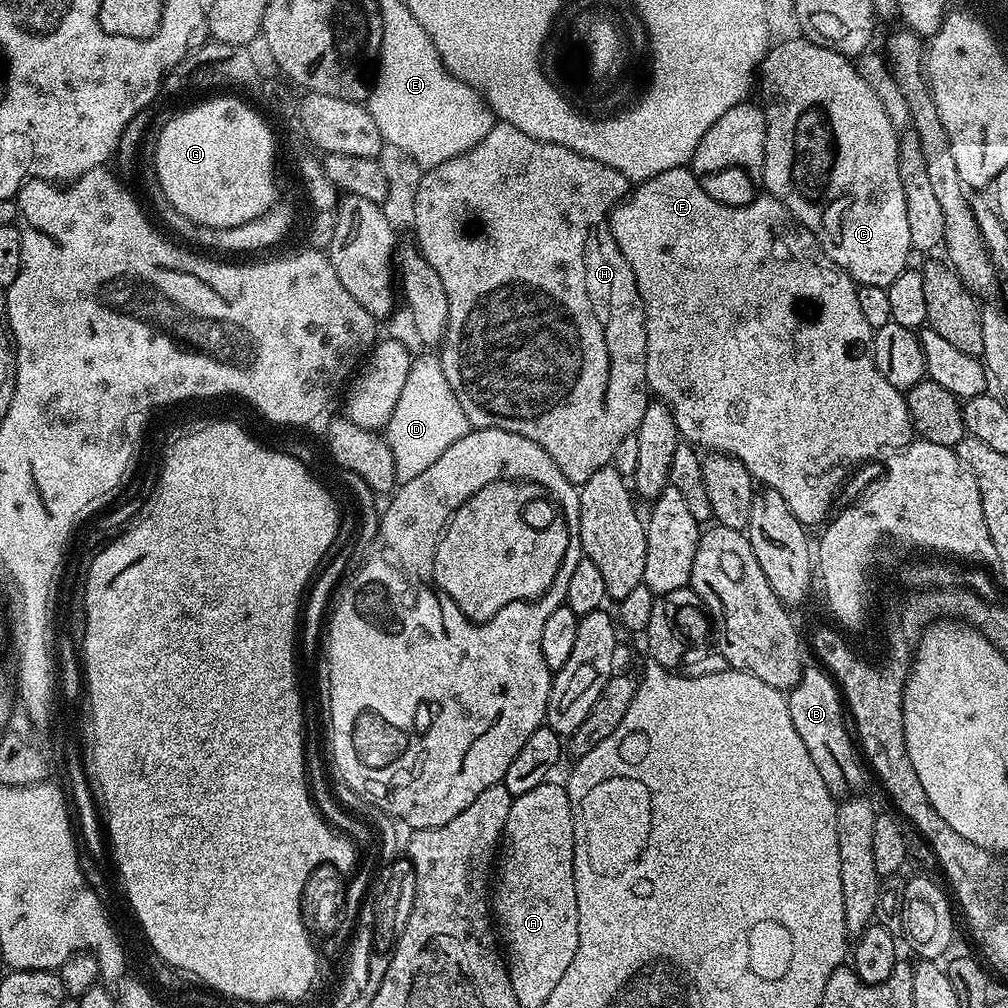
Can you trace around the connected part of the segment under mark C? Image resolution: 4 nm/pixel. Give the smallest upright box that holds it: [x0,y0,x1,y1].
[758,38,913,288]

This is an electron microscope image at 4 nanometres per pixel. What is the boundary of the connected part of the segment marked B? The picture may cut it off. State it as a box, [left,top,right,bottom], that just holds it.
[786,667,866,798]

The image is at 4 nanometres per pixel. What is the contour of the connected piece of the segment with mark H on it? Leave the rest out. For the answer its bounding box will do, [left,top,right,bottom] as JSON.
[410,122,650,486]

